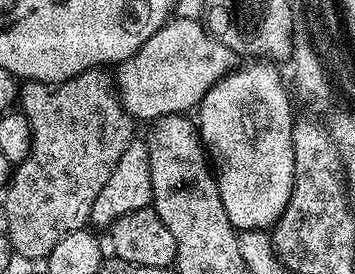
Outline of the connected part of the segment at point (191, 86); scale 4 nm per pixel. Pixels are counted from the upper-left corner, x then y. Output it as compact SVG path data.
M172 18L168 23L163 24L154 35L146 38L146 42L142 42L142 46L133 56L126 58L118 65L115 69L116 76L114 72L114 92L128 115L137 121L151 122L160 116L176 113L188 114L199 105L200 99L222 77L227 76L237 67L236 63L238 64L236 53L222 46L222 42L215 40L200 20Z

